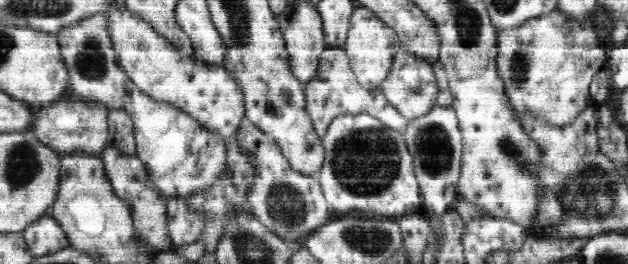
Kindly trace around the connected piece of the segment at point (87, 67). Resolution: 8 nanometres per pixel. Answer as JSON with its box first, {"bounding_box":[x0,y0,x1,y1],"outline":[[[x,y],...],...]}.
{"bounding_box":[57,17,228,203],"outline":[[[91,17],[87,21],[77,22],[57,32],[60,40],[61,55],[68,69],[69,89],[83,101],[97,101],[109,110],[125,110],[134,125],[136,156],[146,167],[148,178],[155,185],[158,197],[165,203],[172,198],[187,199],[197,191],[209,190],[225,172],[228,163],[228,141],[215,129],[204,128],[188,112],[167,102],[157,102],[152,96],[137,87],[136,83],[118,64],[109,32],[106,30],[105,17]]]}

